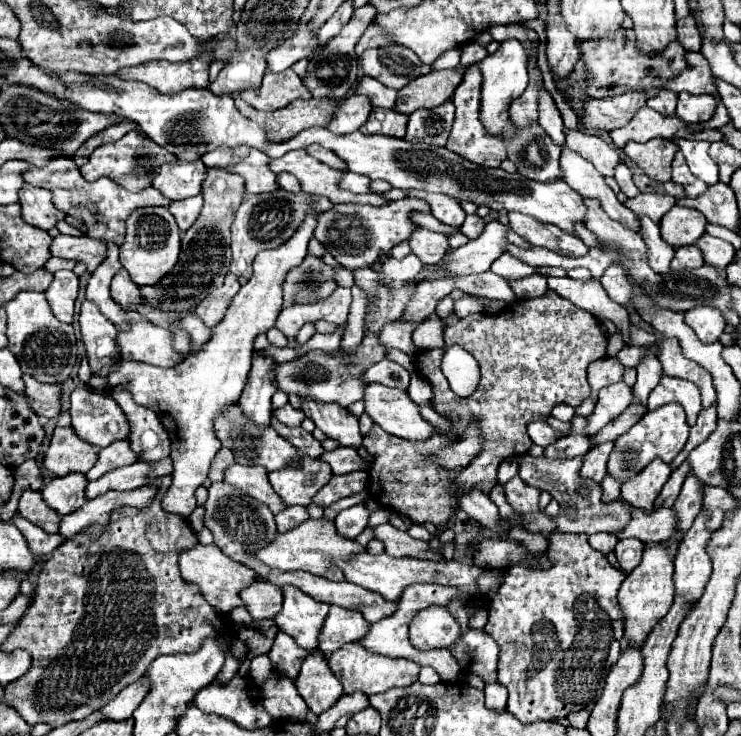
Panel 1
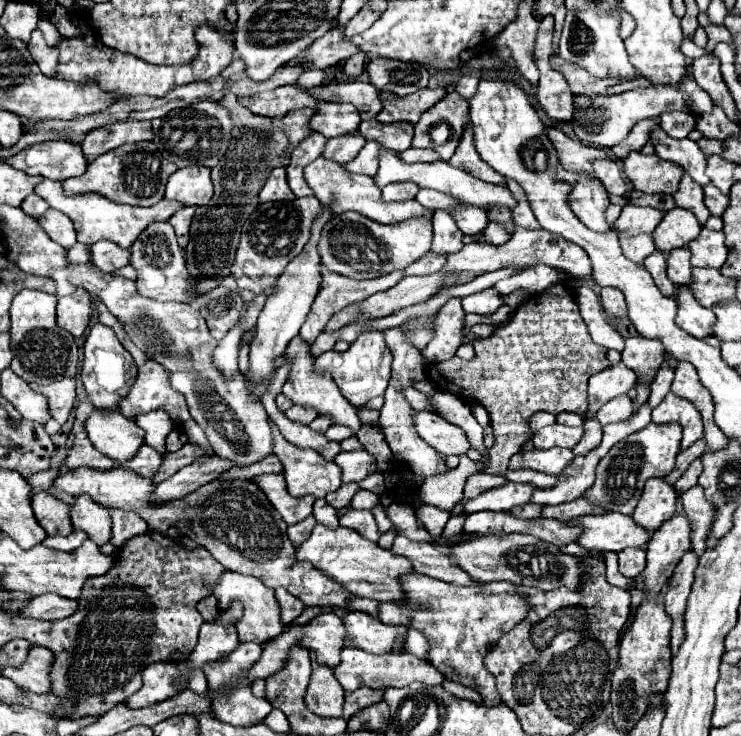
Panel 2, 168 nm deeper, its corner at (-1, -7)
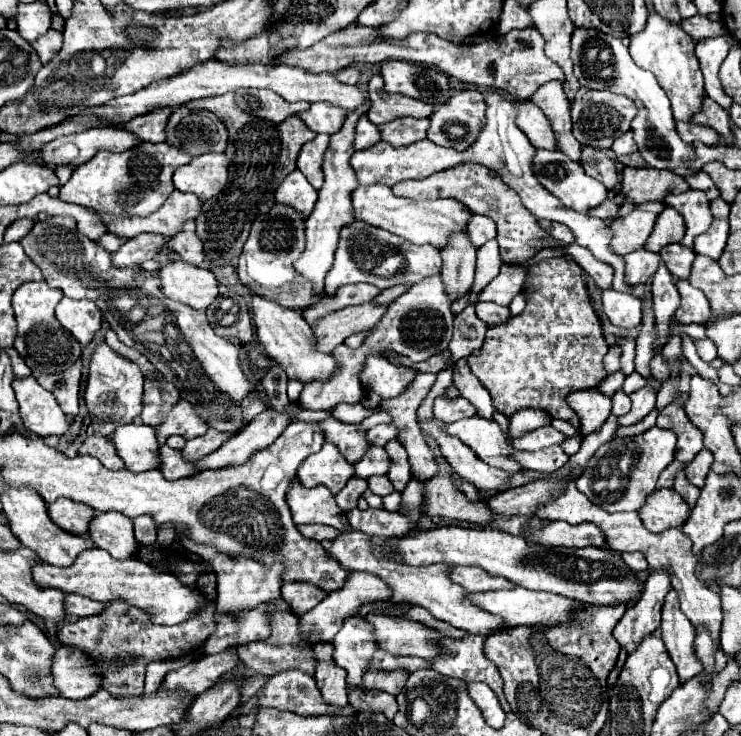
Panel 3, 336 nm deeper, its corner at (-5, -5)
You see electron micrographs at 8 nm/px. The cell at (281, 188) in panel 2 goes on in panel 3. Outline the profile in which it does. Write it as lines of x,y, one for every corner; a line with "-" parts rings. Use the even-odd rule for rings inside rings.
296,169
292,171
276,191
276,201
294,207
306,219
312,213
312,207
318,199
316,189
306,181
306,177

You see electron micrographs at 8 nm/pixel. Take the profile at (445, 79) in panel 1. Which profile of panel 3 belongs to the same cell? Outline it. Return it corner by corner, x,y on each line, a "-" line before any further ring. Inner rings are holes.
374,75
368,81
368,95
372,101
372,107
368,111
368,119
376,125
394,121
398,117
430,117
432,115
432,105
430,103
420,103
418,99
404,97
404,95
392,95
386,93
382,87
380,75

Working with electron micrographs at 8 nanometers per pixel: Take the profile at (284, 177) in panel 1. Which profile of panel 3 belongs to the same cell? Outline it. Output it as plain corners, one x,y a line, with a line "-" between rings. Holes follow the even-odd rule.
316,135
312,141
308,141
300,155
298,155
298,169
306,175
306,179
310,181
310,185
314,189
320,189
320,185
324,183
324,175
322,175
322,157
328,149
328,135

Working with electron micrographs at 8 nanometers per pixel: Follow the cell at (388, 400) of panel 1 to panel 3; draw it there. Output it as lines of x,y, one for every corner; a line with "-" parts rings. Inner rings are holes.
460,419
456,423
450,423
446,431
466,441
466,445
472,447
472,451
476,451
476,455
480,455
480,459
484,459
492,467
498,467
506,473
516,473
522,469
522,465
512,457
514,447
494,419

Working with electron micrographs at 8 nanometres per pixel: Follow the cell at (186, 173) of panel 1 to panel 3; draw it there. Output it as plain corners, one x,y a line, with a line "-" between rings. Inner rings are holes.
204,153
192,163
176,169
174,185
182,193
194,193
206,201
222,191
228,181
228,157
224,153

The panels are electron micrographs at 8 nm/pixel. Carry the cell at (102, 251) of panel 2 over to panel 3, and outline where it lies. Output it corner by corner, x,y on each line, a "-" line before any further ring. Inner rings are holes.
138,235
128,239
120,251
112,253
112,263
118,267
142,265
146,259
152,259
158,251
162,251
166,241
168,239
162,235

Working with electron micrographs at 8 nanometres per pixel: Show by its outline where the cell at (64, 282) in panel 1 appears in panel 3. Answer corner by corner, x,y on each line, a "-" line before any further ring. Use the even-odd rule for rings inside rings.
62,297
62,301
56,305
56,319
76,337
78,343
88,345
94,339
94,333
100,329
102,313
88,299
76,301

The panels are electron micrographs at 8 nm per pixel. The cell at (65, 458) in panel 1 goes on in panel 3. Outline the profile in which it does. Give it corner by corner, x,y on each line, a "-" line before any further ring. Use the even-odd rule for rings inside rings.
102,435
88,437
82,443
82,447
80,447
78,453
80,455
92,455
92,457
96,457
106,469
122,469
124,467
124,461
118,457
116,447
112,445
112,441
106,439
106,437
102,437

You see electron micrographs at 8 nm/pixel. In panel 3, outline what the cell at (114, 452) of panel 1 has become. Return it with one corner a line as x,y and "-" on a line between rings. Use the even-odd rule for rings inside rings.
168,445
160,447
160,459
162,459
160,471
166,479
180,479
180,477
190,477
190,475
198,473
194,461
186,461
180,451
176,451

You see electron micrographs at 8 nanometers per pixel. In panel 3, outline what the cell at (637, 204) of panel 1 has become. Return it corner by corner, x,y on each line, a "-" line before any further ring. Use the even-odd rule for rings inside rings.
634,209
626,217
614,219
610,225
610,231
612,231
610,249
616,255
626,255
626,253
642,247
654,229
656,217
658,215
654,215
654,213

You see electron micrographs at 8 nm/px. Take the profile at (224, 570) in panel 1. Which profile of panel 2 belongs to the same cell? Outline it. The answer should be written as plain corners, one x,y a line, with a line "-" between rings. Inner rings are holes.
224,571
224,573
220,575
220,579
214,583
212,593
214,593
214,597
218,599
218,609
220,609
220,611
228,609
234,601
242,603
244,615
242,615
242,619
238,619
238,621
234,623
240,641
266,643
266,641
274,639
276,635
280,635
280,633
284,631
284,625
282,625
282,621
280,621
280,607
276,605
274,591
268,589
260,579
256,579
256,577
246,577
246,575
234,573
234,571

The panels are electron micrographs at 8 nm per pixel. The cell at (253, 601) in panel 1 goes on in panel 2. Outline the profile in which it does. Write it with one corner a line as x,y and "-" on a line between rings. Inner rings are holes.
276,589
276,599
280,605
280,619
284,625
292,623
304,609
304,603
296,597
292,597
286,589

